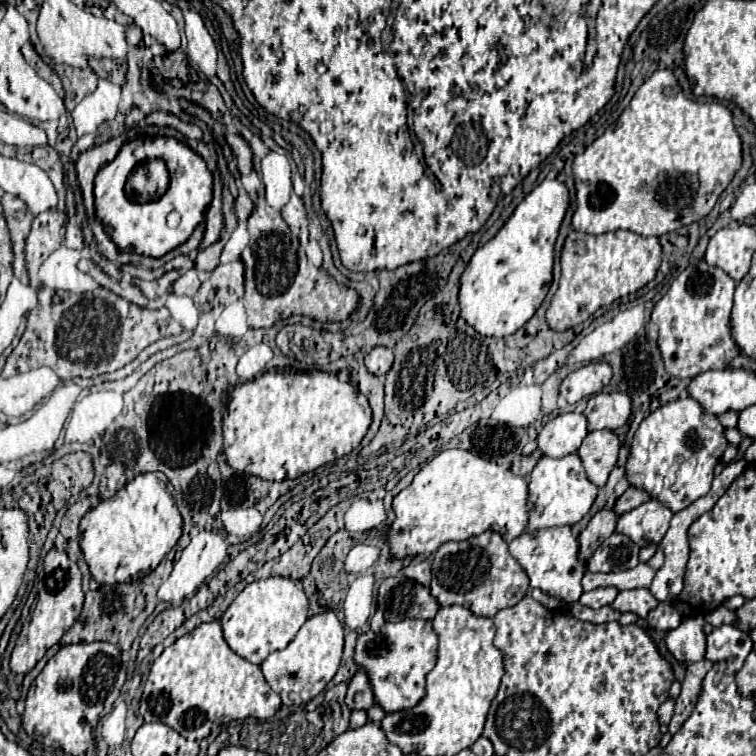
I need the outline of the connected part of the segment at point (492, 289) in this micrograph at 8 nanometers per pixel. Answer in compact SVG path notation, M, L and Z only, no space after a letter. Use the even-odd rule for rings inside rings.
M544 180L516 206L516 210L500 228L500 232L474 252L472 260L468 262L466 270L460 276L460 308L462 308L462 318L478 334L496 336L496 338L510 336L534 316L536 308L542 304L552 282L554 242L560 230L560 222L568 210L568 204L570 204L568 188L558 180Z

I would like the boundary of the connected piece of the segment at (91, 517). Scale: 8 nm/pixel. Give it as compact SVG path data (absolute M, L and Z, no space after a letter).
M148 472L136 476L96 508L90 508L80 522L80 530L80 548L92 578L98 584L120 584L160 564L182 534L182 516L166 476L162 472Z

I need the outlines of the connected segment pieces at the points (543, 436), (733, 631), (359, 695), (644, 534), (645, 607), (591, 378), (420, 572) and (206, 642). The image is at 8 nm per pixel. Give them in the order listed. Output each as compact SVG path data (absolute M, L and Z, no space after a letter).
M580 412L558 414L538 432L536 444L544 456L562 458L574 454L580 448L586 434L586 418Z
M720 626L708 634L706 660L726 662L726 674L736 674L752 652L752 646L754 642L742 630L734 626Z
M358 670L350 680L346 704L350 710L368 710L374 706L374 690L370 688L370 678L366 672Z
M652 498L638 508L622 514L618 518L616 532L626 534L630 540L634 540L634 544L644 548L650 544L658 544L664 538L670 520L672 512Z
M636 588L636 590L624 590L616 596L612 602L612 608L618 612L634 612L640 618L646 618L652 608L658 606L658 600L652 596L648 588Z
M592 362L570 372L560 386L560 396L568 404L576 404L584 396L598 394L612 378L612 368L606 362Z
M412 560L402 568L404 576L410 580L416 580L424 584L426 588L430 586L430 560Z
M218 620L200 624L192 632L164 648L154 660L146 680L140 714L146 722L162 722L188 740L200 742L212 732L214 722L244 720L254 716L266 720L280 708L280 696L266 684L258 664L232 652L222 636Z

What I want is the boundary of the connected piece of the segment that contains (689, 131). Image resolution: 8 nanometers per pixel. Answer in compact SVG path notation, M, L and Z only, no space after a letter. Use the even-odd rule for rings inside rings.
M656 70L634 94L630 104L624 108L624 112L618 116L616 122L612 122L602 136L598 136L590 146L586 146L584 152L580 152L574 158L572 172L574 172L574 186L576 186L576 210L572 216L572 228L586 234L604 234L610 230L632 230L640 236L662 236L666 232L674 232L682 226L688 226L700 218L704 218L716 204L718 196L724 192L724 188L730 184L734 174L738 172L742 164L742 142L738 138L738 132L732 122L732 112L726 105L719 101L697 102L686 98L682 94L682 88L678 86L678 80L670 70Z

